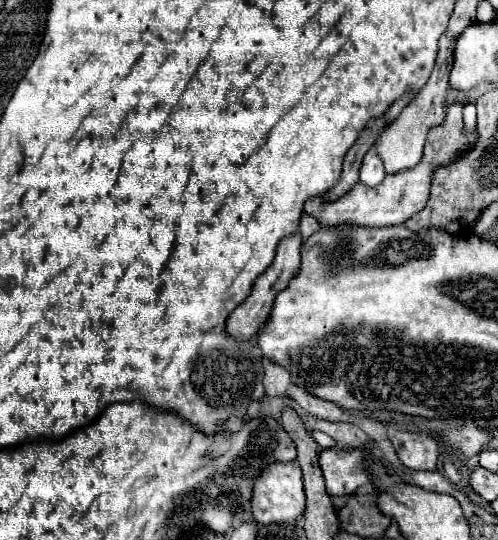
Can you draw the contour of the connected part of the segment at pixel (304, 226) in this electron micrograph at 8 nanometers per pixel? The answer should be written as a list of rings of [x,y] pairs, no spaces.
[[[303,215],[301,223],[299,223],[299,231],[301,231],[303,239],[307,239],[309,235],[313,235],[313,233],[315,233],[315,231],[319,231],[319,229],[321,229],[321,225],[319,225],[319,221],[315,221],[315,217]]]

